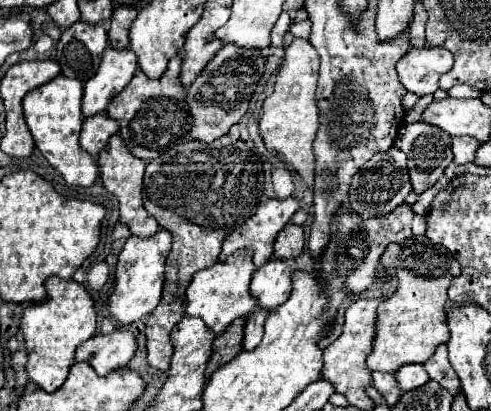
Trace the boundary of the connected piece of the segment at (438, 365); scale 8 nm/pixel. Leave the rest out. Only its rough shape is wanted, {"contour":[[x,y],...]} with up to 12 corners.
{"contour":[[437,346],[423,364],[451,394],[459,392],[459,378],[449,364],[447,346]]}

